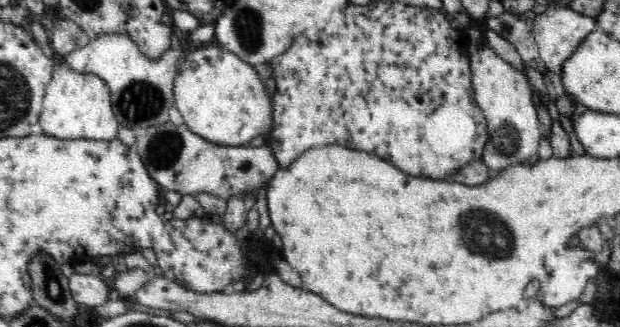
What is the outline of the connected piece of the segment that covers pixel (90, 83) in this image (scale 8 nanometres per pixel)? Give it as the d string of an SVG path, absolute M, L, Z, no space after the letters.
M43 45L43 52L51 58L56 56L56 62L53 77L45 89L38 130L57 139L93 139L95 141L117 139L121 125L114 114L110 89L105 81L92 73L77 73L71 70L62 58L54 53L50 45Z

